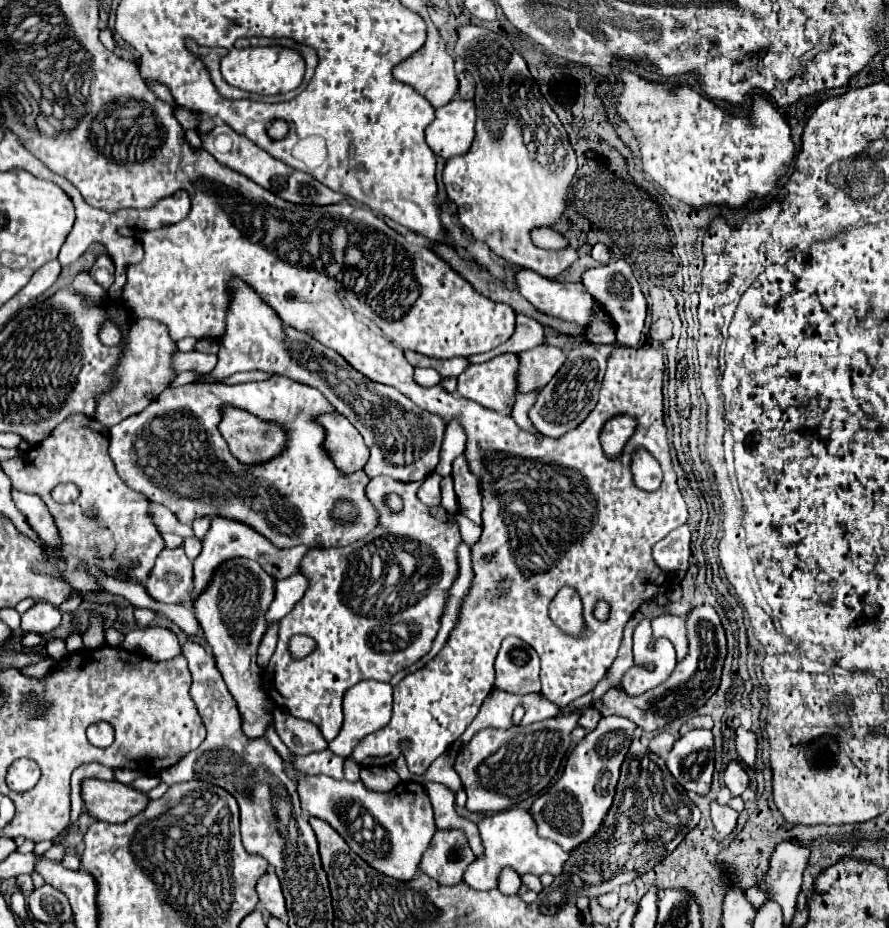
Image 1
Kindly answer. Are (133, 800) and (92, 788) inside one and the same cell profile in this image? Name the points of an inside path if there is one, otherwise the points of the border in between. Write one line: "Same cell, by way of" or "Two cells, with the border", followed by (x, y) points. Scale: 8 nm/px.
Same cell, by way of (114, 793)

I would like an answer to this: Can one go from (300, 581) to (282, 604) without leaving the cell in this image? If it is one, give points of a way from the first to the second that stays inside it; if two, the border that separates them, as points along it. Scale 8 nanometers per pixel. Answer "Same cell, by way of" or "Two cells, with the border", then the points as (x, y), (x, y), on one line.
Same cell, by way of (286, 588)

